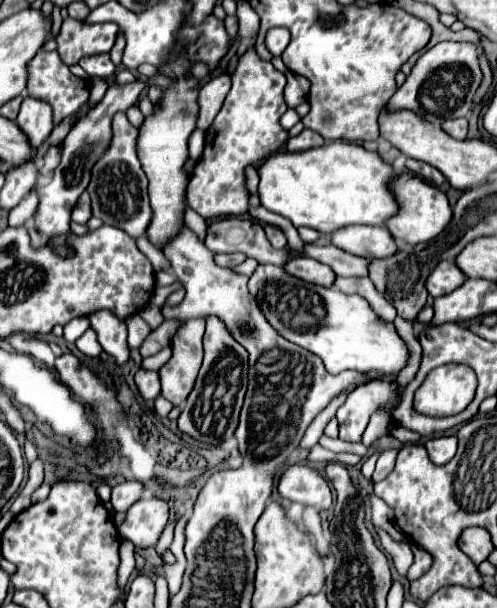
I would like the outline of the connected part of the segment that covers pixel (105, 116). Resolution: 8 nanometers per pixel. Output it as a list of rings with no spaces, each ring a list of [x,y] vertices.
[[[127,83],[127,85],[111,85],[105,93],[105,97],[83,117],[77,121],[77,125],[71,129],[71,133],[65,137],[63,141],[63,155],[61,155],[61,163],[55,169],[53,179],[47,185],[39,187],[41,193],[41,203],[39,209],[33,217],[33,221],[29,223],[29,227],[35,227],[45,241],[55,239],[55,245],[59,247],[59,253],[67,253],[63,249],[63,239],[69,233],[69,213],[75,205],[75,201],[79,199],[79,195],[87,189],[89,179],[91,179],[91,169],[93,165],[99,161],[99,157],[109,149],[111,139],[113,139],[113,115],[115,113],[125,113],[129,107],[137,105],[139,95],[141,95],[143,85],[141,83]]]

